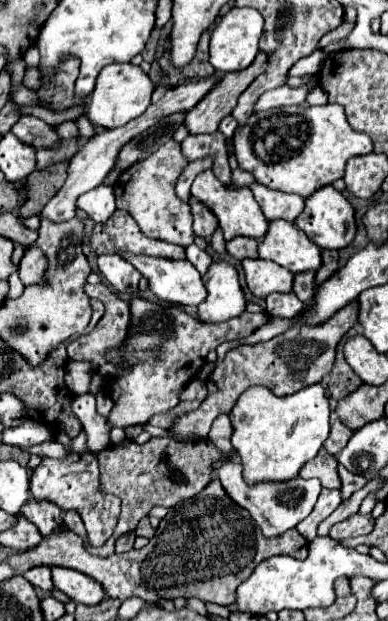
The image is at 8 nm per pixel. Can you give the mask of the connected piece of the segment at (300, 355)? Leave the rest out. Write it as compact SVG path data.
M352 302L346 308L342 308L340 312L336 312L324 324L294 326L288 332L284 332L268 342L260 342L254 346L242 344L242 346L228 350L222 364L218 364L216 370L212 372L212 378L208 378L208 396L200 404L200 408L174 416L174 422L170 426L174 440L184 442L190 436L206 438L212 422L220 414L230 414L238 396L244 390L248 390L250 386L266 386L276 396L288 396L288 394L296 394L298 390L302 390L306 386L322 382L334 366L338 342L356 322L358 322L358 304Z

